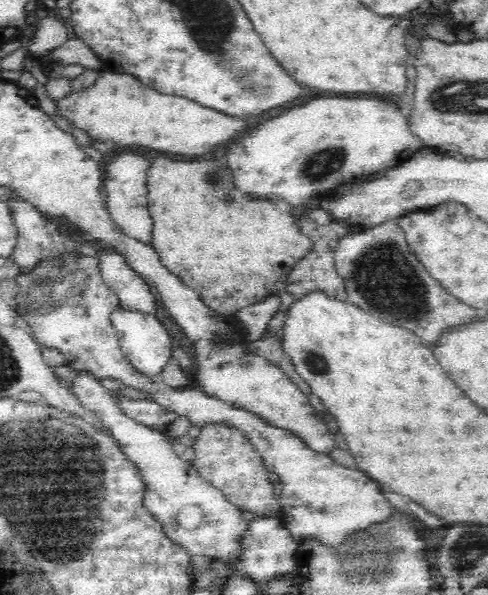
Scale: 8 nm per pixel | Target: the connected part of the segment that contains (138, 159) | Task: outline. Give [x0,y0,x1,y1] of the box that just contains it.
[102,149,154,243]

